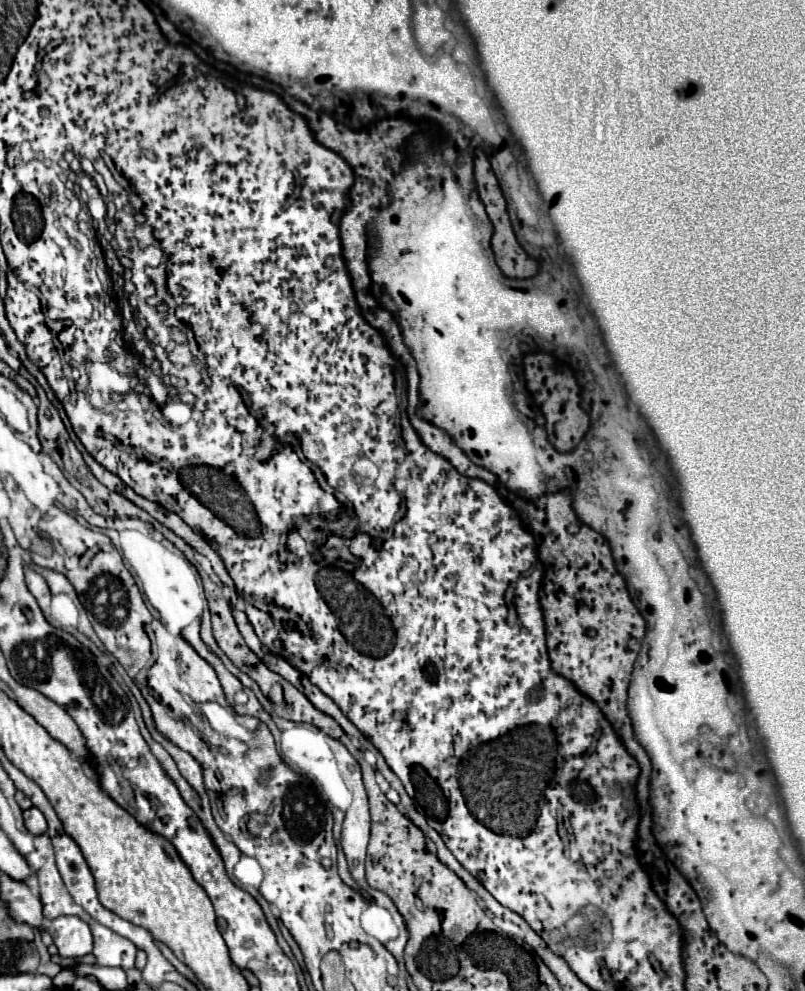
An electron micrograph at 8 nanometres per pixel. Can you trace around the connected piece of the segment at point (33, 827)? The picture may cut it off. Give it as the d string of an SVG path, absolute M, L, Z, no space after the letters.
M31 806L29 810L23 812L23 818L25 818L25 826L27 826L27 830L29 830L33 836L37 836L37 834L45 834L45 832L47 832L47 822L45 822L45 816L41 814L39 808Z

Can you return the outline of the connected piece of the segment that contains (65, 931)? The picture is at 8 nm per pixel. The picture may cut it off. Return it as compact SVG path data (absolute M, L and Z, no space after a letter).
M59 916L51 920L51 936L59 956L79 958L93 952L91 928L77 916Z

